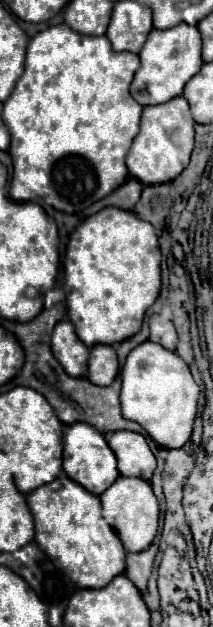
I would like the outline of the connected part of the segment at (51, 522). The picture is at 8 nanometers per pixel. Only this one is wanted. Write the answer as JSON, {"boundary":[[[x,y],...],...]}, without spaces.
{"boundary":[[[61,474],[49,484],[35,488],[27,496],[35,520],[35,542],[51,558],[55,568],[71,578],[79,588],[103,588],[117,574],[125,572],[125,548],[115,530],[101,516],[99,496]]]}

